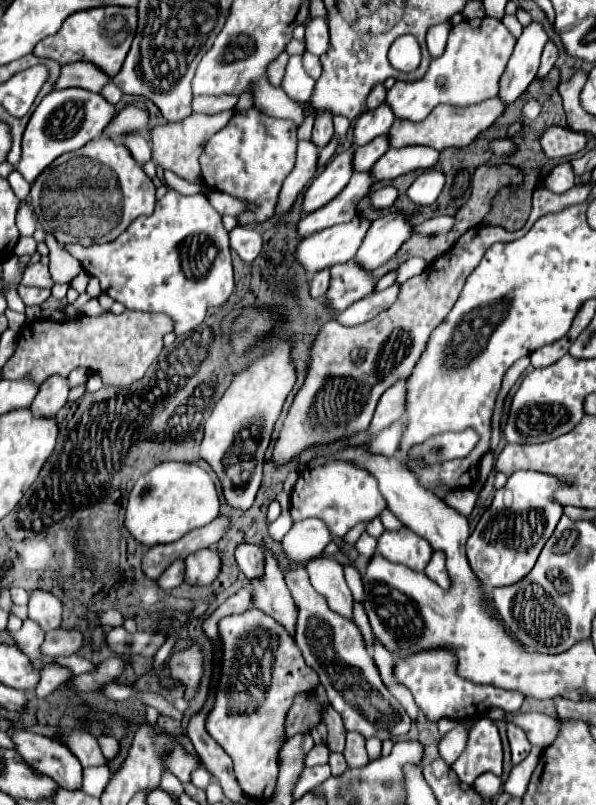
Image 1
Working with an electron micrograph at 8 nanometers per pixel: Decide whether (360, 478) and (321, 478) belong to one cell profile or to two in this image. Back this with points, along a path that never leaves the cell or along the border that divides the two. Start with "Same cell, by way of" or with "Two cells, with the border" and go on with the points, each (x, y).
Same cell, by way of (338, 488)

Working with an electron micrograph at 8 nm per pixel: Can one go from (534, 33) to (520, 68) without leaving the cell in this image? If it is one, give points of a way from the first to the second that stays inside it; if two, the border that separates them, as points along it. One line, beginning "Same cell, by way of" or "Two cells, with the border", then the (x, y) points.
Same cell, by way of (520, 64)

